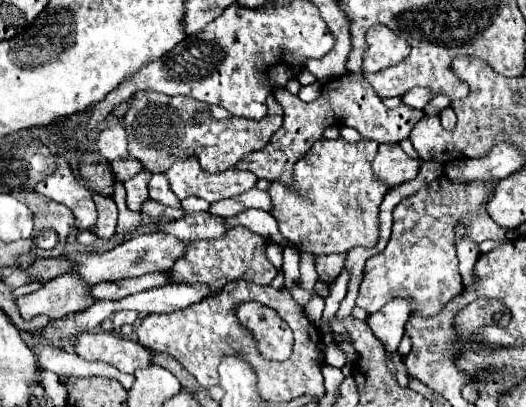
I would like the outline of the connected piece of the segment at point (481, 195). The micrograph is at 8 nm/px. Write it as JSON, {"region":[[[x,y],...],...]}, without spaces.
{"region":[[[440,175],[426,187],[418,189],[414,195],[404,197],[394,209],[394,227],[386,251],[370,257],[364,267],[364,279],[360,285],[360,295],[356,305],[366,309],[368,313],[376,313],[394,297],[410,297],[414,301],[414,315],[434,315],[446,305],[452,297],[462,293],[462,277],[458,273],[458,257],[456,257],[456,227],[466,221],[466,233],[470,233],[470,241],[498,241],[504,239],[510,229],[502,229],[494,223],[486,213],[486,201],[492,197],[498,181],[450,181],[446,175]]]}

